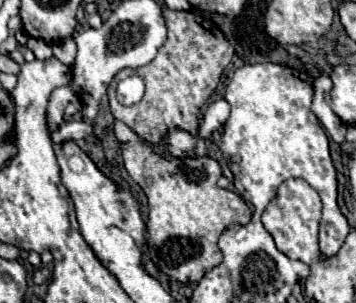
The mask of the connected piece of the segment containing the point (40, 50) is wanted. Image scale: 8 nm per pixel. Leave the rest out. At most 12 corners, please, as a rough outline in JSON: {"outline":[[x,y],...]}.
{"outline":[[28,38],[26,48],[36,58],[46,60],[52,56],[52,48],[46,42]]}

